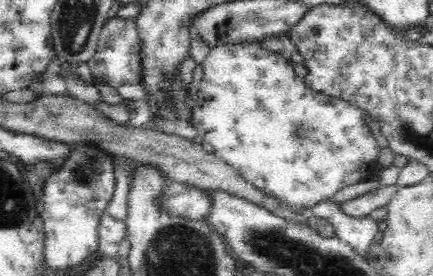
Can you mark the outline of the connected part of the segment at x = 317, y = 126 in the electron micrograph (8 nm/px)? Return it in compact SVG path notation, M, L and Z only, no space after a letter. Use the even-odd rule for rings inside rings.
M246 39L241 43L232 44L218 44L211 48L210 52L204 56L204 60L200 62L200 68L202 68L202 79L198 82L198 97L195 101L192 101L194 109L193 124L196 129L197 140L201 142L208 142L214 148L213 153L220 159L226 166L229 166L231 170L236 172L242 180L248 182L256 189L263 191L270 197L280 199L286 204L292 205L316 205L320 202L328 201L332 198L338 190L346 188L346 186L352 186L352 184L358 184L358 182L366 181L368 176L368 170L370 170L369 162L376 162L378 160L378 152L380 152L380 146L374 138L374 134L370 132L370 128L367 125L363 111L356 104L350 101L330 95L314 89L312 85L306 83L306 79L296 74L294 70L294 62L292 62L289 53L281 54L272 48L267 48L264 42L260 39Z

